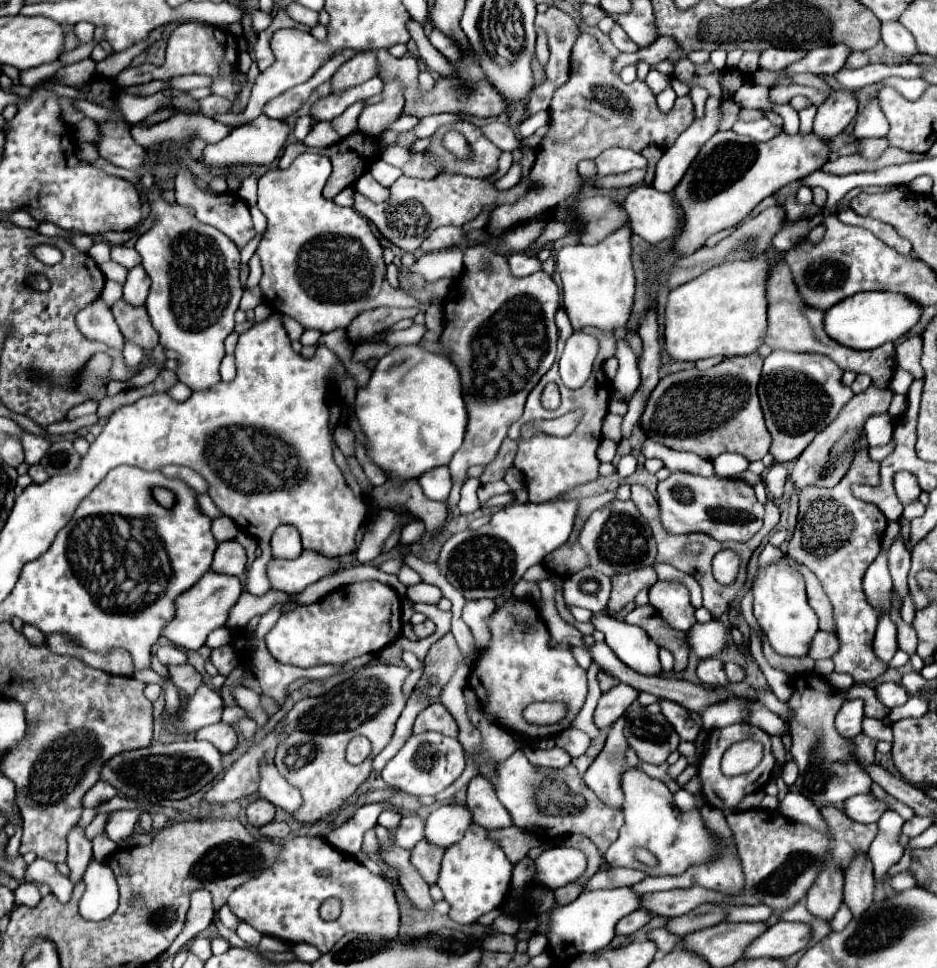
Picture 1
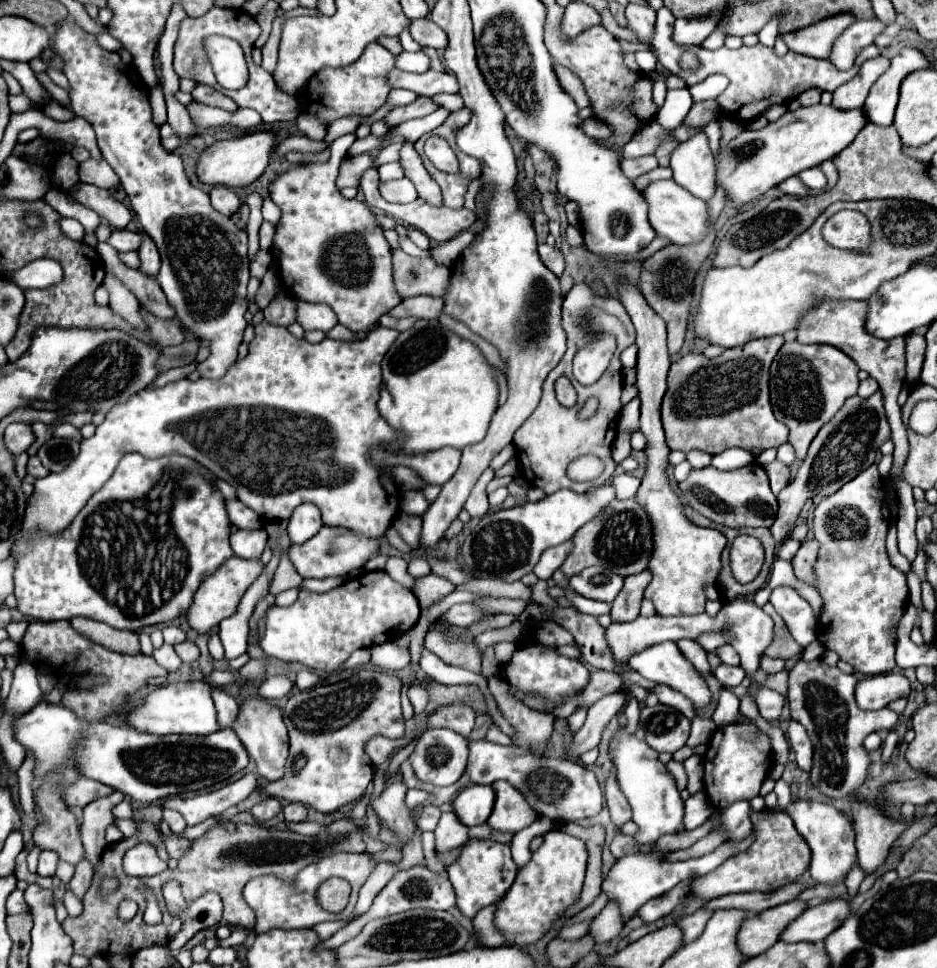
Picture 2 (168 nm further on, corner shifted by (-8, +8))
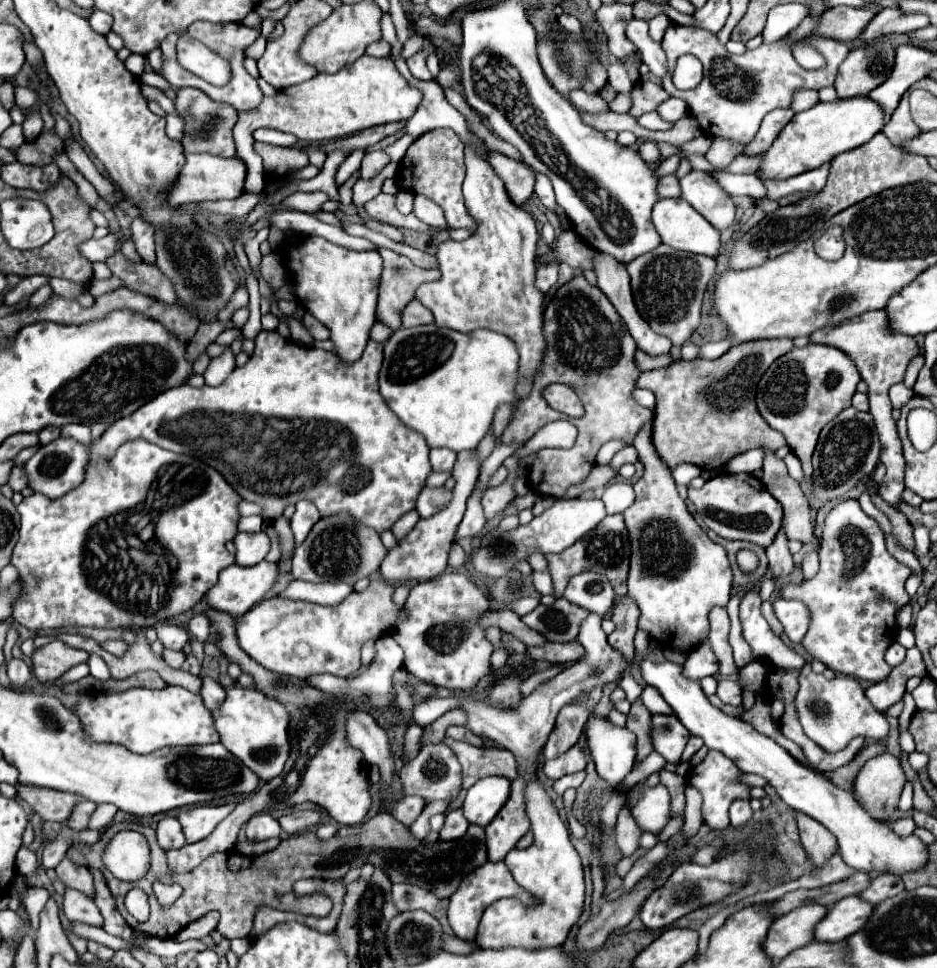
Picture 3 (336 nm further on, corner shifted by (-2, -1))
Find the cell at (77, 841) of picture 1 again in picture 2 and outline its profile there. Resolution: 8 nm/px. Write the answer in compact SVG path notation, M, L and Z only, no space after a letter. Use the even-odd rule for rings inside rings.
M84 858L84 860L76 866L76 872L74 872L72 880L66 884L66 886L68 886L68 890L72 890L72 892L74 892L74 896L82 900L82 898L84 898L84 894L86 894L86 890L90 888L92 874L94 874L92 864Z

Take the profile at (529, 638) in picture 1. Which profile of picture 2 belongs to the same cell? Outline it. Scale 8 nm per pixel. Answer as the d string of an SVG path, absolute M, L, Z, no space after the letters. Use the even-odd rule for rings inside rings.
M530 642L526 646L520 646L512 662L504 666L502 672L510 686L516 686L524 692L538 692L546 700L554 700L554 702L564 700L566 696L578 692L588 682L590 676L590 672L582 666L580 660L560 656L554 652L554 648L546 648L542 644L530 644Z

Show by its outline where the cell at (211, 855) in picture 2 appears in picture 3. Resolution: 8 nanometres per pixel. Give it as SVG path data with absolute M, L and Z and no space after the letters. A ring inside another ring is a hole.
M378 813L376 817L366 821L364 825L340 827L334 833L334 837L330 837L326 841L322 841L312 831L304 831L304 833L298 833L298 835L292 835L292 837L280 841L280 845L274 851L268 851L264 855L246 857L246 855L240 855L240 853L234 853L234 851L214 853L208 859L204 859L194 871L184 873L184 875L168 875L166 865L160 869L160 863L154 863L150 867L150 873L142 881L126 883L126 881L118 881L112 873L108 873L108 869L102 863L102 849L106 849L110 839L124 829L140 831L142 835L148 837L150 849L160 849L158 843L156 843L156 833L154 833L152 827L136 825L136 823L114 823L114 825L104 829L104 833L102 833L102 837L96 845L86 847L86 849L72 849L70 857L80 865L96 867L104 873L106 883L112 891L112 897L116 899L120 913L126 915L126 923L132 929L138 929L138 931L142 931L150 937L160 937L160 939L174 937L188 923L196 921L198 917L202 917L204 913L208 913L212 909L216 909L220 913L218 931L226 939L250 935L254 909L258 905L270 905L270 907L280 909L280 911L294 911L294 913L304 913L304 915L314 915L314 917L326 917L332 909L330 897L326 897L326 895L298 897L294 893L292 885L298 879L304 879L304 877L344 877L348 873L348 869L352 869L352 867L356 867L364 861L370 861L372 865L386 869L392 883L422 885L424 889L430 889L430 891L438 893L438 897L446 899L446 897L450 897L450 893L454 893L454 889L460 885L462 877L466 873L470 873L470 869L482 865L488 859L482 827L470 825L466 835L458 841L436 841L436 843L426 845L424 841L416 841L410 835L410 831L402 823L398 823L394 817L390 817L388 813ZM154 881L174 881L174 883L182 885L184 893L178 897L178 901L170 909L160 909L160 905L156 903L156 897L152 893ZM132 887L140 887L148 895L152 913L150 913L150 919L146 923L138 923L124 907L124 895Z

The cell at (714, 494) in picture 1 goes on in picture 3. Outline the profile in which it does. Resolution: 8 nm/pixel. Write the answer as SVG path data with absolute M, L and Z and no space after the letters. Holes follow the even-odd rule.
M720 473L704 483L700 489L690 489L688 499L694 503L698 515L716 535L724 539L750 541L768 547L782 525L782 507L766 491L762 481L750 473Z

